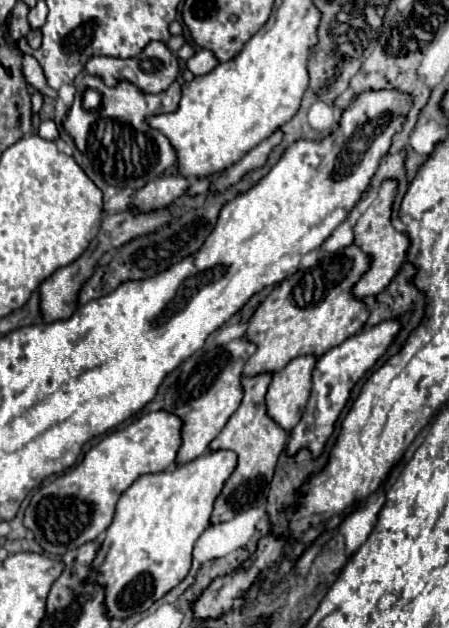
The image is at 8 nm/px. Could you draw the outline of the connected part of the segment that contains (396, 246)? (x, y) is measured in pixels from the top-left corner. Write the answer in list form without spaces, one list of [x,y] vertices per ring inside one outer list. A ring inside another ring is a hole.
[[[385,180],[379,186],[377,198],[371,202],[367,212],[357,220],[357,224],[353,228],[353,232],[355,232],[353,244],[357,244],[365,254],[371,256],[369,270],[359,278],[359,282],[351,290],[351,294],[357,300],[363,300],[367,296],[383,292],[387,288],[387,284],[391,282],[391,278],[401,268],[401,264],[405,262],[405,256],[407,256],[407,250],[409,250],[409,238],[403,232],[397,232],[391,226],[391,204],[393,204],[393,198],[395,198],[395,190],[397,190],[397,184],[393,180]]]

